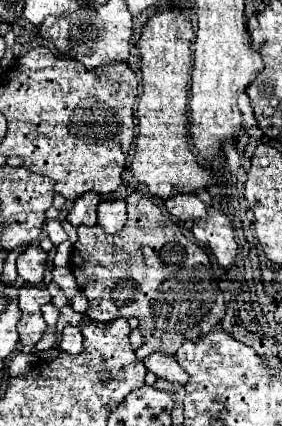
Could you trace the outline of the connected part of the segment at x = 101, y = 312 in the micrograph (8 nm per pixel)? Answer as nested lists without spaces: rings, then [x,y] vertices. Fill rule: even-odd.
[[[132,192],[128,196],[128,224],[120,234],[110,236],[100,226],[78,226],[78,242],[74,248],[74,264],[70,264],[72,274],[76,276],[78,288],[84,288],[84,296],[88,298],[88,318],[96,322],[110,322],[114,318],[138,318],[140,332],[146,338],[144,346],[136,350],[136,356],[144,360],[152,350],[164,350],[166,354],[176,354],[184,340],[198,340],[200,334],[210,332],[222,320],[222,308],[206,308],[206,302],[212,298],[222,298],[220,288],[216,284],[210,258],[202,246],[188,240],[182,234],[178,222],[174,222],[168,214],[164,214],[152,198],[140,192]],[[110,258],[128,258],[120,264],[110,264]]]

